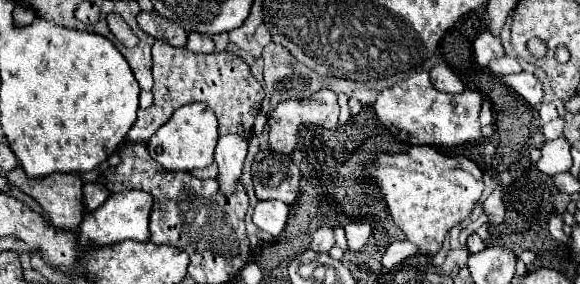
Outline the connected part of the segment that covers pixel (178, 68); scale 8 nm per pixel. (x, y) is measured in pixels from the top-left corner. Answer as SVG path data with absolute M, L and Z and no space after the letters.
M163 40L153 44L153 106L139 109L137 122L127 134L131 144L147 144L149 138L171 118L171 112L185 106L187 102L207 104L219 120L219 134L237 134L243 140L253 136L253 122L259 114L261 102L265 98L261 84L253 78L249 66L231 52L213 54L193 54L187 48L175 48Z

